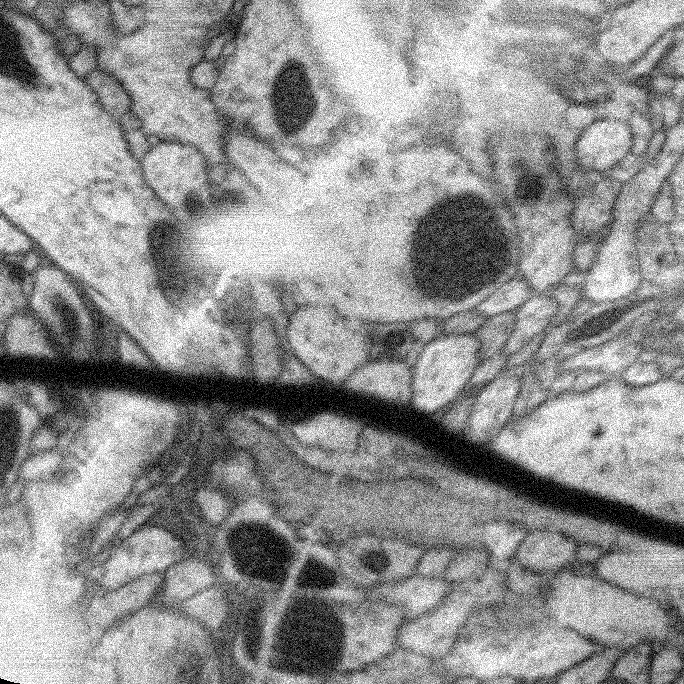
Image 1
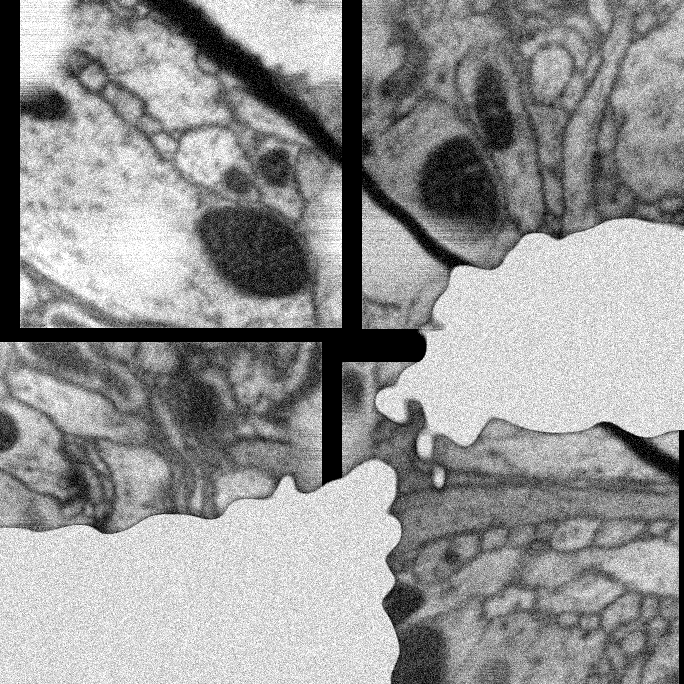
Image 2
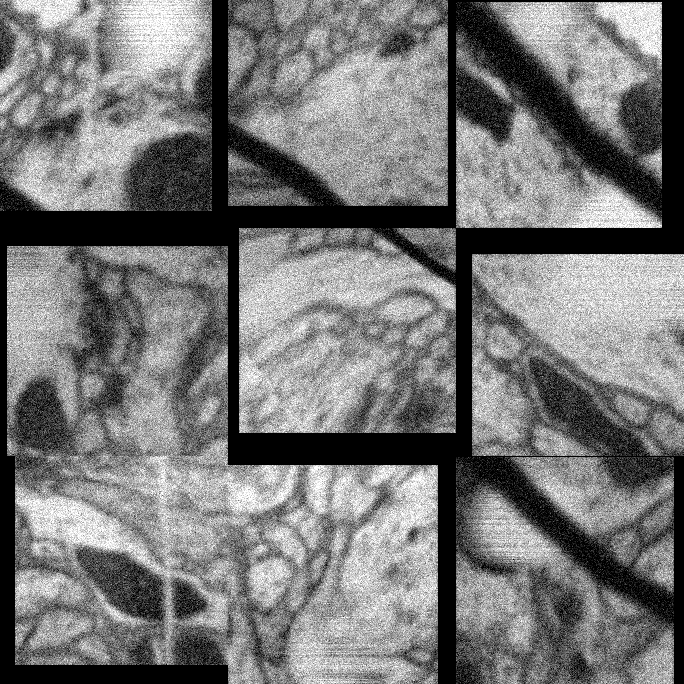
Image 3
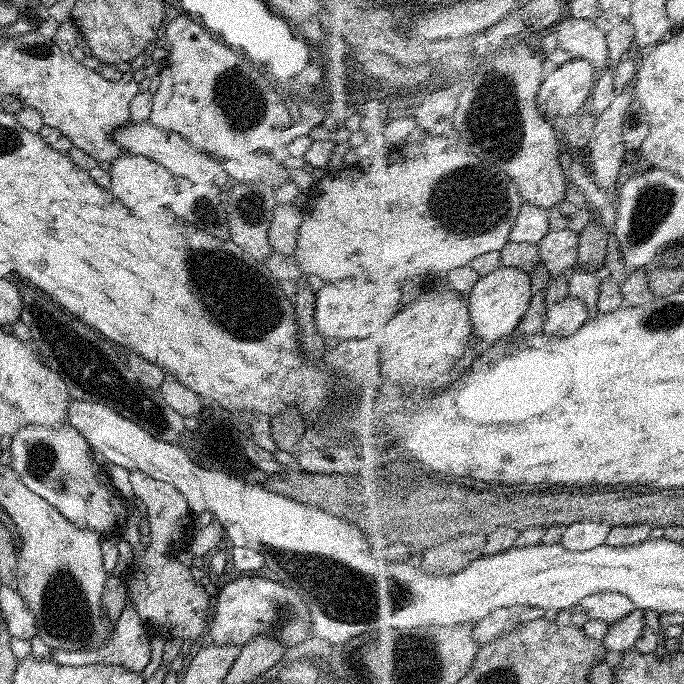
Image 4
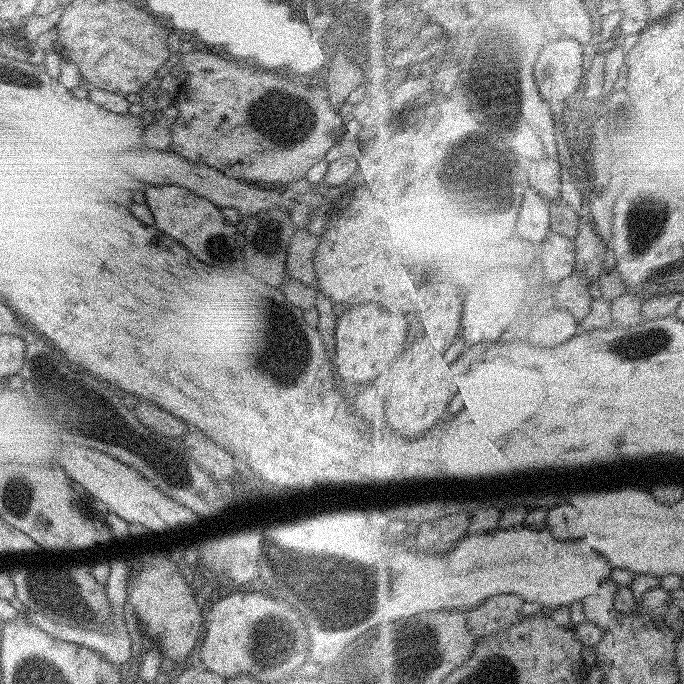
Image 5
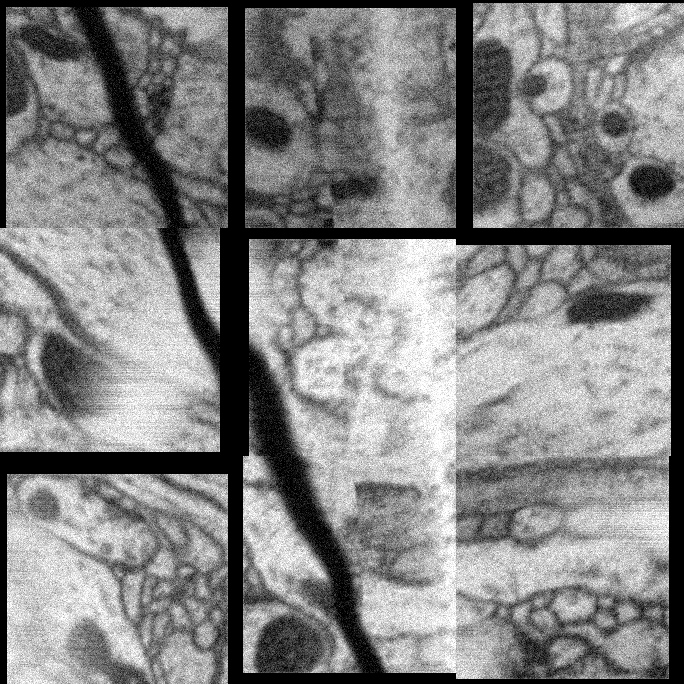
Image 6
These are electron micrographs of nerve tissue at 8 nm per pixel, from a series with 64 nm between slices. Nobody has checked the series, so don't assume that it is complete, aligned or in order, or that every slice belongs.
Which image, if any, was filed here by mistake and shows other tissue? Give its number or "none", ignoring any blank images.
none

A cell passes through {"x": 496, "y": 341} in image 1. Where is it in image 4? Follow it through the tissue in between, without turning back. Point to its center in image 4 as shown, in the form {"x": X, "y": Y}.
{"x": 528, "y": 257}

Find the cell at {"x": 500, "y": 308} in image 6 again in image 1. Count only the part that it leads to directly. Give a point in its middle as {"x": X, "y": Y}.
{"x": 445, "y": 371}

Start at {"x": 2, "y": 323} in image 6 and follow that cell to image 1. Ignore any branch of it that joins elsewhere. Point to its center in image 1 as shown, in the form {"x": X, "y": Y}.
{"x": 10, "y": 238}

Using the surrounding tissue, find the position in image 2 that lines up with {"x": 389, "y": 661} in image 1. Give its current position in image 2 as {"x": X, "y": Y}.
{"x": 491, "y": 631}

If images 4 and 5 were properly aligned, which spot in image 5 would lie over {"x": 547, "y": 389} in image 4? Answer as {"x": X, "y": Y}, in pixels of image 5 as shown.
{"x": 516, "y": 406}

